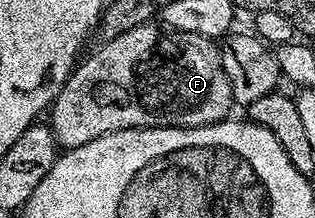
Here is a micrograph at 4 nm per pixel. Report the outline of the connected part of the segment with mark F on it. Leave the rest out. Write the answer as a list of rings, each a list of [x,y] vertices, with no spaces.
[[[150,23],[123,31],[123,35],[101,43],[74,68],[47,117],[62,150],[83,147],[99,135],[124,129],[156,125],[190,129],[213,125],[230,116],[229,108],[235,105],[233,85],[225,74],[221,49],[203,35],[174,33],[155,26]]]

